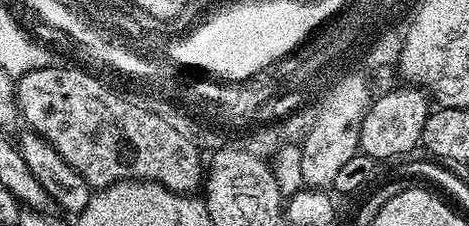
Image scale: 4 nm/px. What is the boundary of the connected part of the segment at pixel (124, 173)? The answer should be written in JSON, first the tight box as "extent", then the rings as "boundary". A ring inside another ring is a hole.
{"extent":[16,64,204,195],"boundary":[[[51,64],[40,68],[39,70],[33,70],[27,74],[22,75],[17,79],[16,89],[18,91],[18,109],[20,111],[20,118],[23,123],[26,122],[33,133],[38,134],[41,138],[46,138],[48,144],[52,144],[52,148],[56,148],[56,152],[60,152],[60,156],[64,156],[64,160],[72,167],[76,172],[80,172],[80,176],[91,188],[101,188],[119,182],[122,179],[142,179],[146,182],[158,182],[164,188],[171,190],[172,193],[178,193],[182,195],[193,195],[198,186],[201,187],[204,182],[204,158],[202,162],[203,151],[200,149],[199,143],[189,138],[186,134],[181,134],[172,123],[166,118],[161,118],[158,115],[157,109],[146,109],[142,106],[137,106],[128,99],[122,99],[120,96],[116,96],[115,93],[109,93],[103,89],[101,78],[95,78],[93,74],[86,73],[85,69],[76,68],[73,70],[70,66],[57,66],[57,64]]]}

